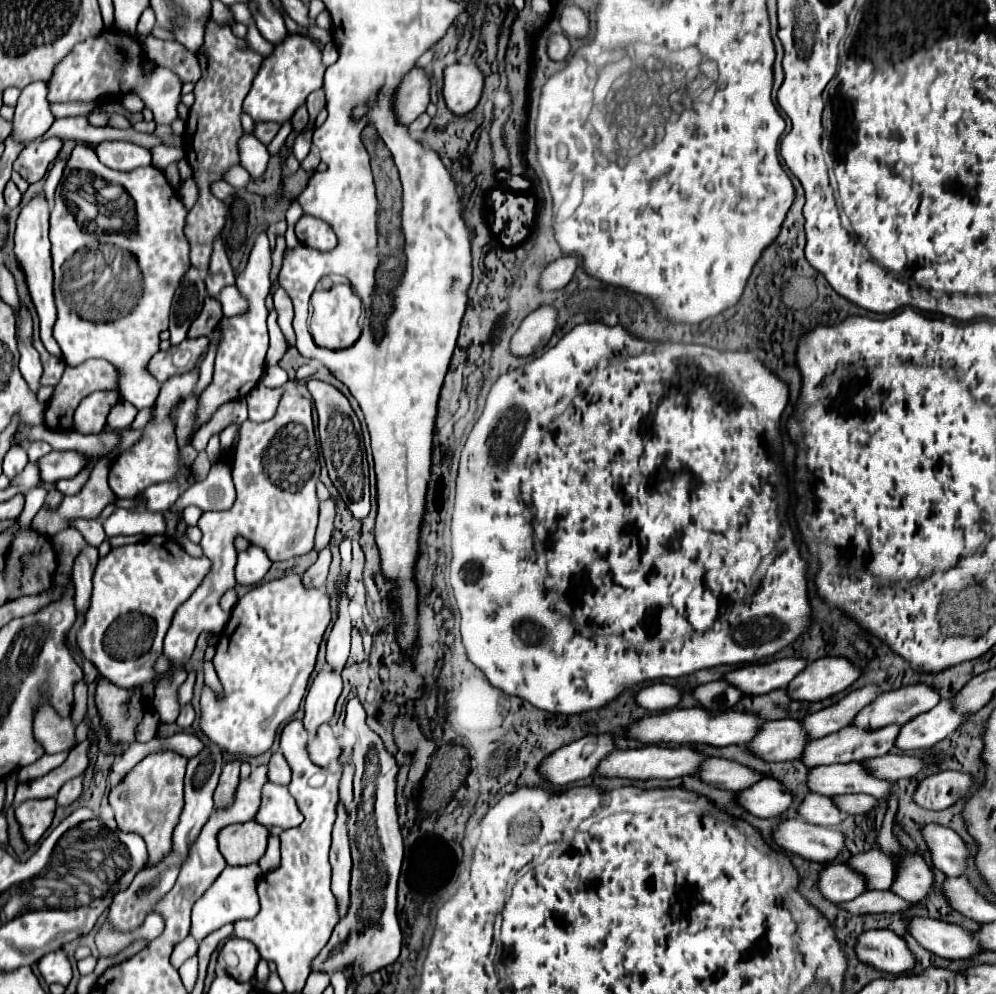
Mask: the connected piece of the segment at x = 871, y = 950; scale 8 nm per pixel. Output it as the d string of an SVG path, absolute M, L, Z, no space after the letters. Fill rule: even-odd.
M874 929L862 933L858 937L856 953L862 963L892 975L910 973L916 967L916 955L908 943L890 929Z

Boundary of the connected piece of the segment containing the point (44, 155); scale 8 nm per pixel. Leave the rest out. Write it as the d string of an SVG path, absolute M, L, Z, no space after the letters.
M50 137L46 141L32 141L14 161L14 171L18 171L28 183L40 181L46 175L50 161L54 161L54 157L58 155L60 147L62 141L56 137Z

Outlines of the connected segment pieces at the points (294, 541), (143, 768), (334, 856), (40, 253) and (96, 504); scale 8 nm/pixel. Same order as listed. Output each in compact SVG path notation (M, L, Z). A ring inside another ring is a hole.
M296 391L282 395L278 413L266 423L244 421L238 435L238 453L232 463L232 479L236 485L236 503L228 511L202 513L198 527L202 531L200 547L212 561L210 577L194 591L190 601L184 601L172 619L172 625L164 639L164 655L174 661L170 677L158 685L154 693L154 711L162 723L174 723L178 705L178 687L186 681L184 663L190 659L196 641L202 633L222 633L231 614L220 607L220 598L234 581L236 565L236 537L248 539L252 545L264 549L270 561L284 561L296 555L304 555L314 547L314 533L318 525L320 501L316 497L316 483L320 479L318 443L312 425L312 403Z
M156 751L146 755L128 777L116 785L108 799L116 813L116 823L120 831L138 833L144 837L150 849L150 863L156 863L170 851L172 831L184 807L184 777L188 759L176 751Z
M342 803L338 805L338 819L332 831L330 865L332 865L332 893L338 901L338 913L340 917L344 917L350 907L352 857L350 857L350 845L348 845L348 835L346 835L346 811Z
M40 191L28 205L22 207L20 217L16 221L16 233L14 233L14 253L18 259L18 265L26 277L30 299L36 307L38 319L40 319L40 339L50 355L60 357L60 347L52 337L52 327L56 321L56 307L52 297L52 257L50 257L50 241L48 241L48 229L50 229L50 205L44 197L44 191Z
M104 455L104 457L96 463L92 475L90 475L90 479L88 479L88 483L84 485L84 489L82 489L78 495L64 497L64 499L60 501L60 505L54 507L54 509L42 507L42 509L36 513L36 517L32 519L32 529L38 531L38 533L42 533L42 535L54 537L56 533L68 529L74 519L96 519L102 512L102 509L108 507L108 503L112 503L112 505L116 505L116 507L122 507L122 509L134 509L134 507L136 507L136 501L134 501L134 499L118 499L118 497L112 493L112 489L110 489L110 485L108 485L108 471L110 471L110 461L108 461L108 457Z

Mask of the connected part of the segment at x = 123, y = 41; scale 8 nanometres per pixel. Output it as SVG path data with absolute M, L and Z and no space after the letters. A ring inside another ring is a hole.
M102 29L102 33L78 43L72 53L58 63L54 77L48 81L50 103L98 103L102 97L118 99L128 93L136 93L154 113L156 125L172 125L180 119L178 105L182 97L182 81L166 67L156 65L152 71L146 71L144 65L146 53L134 35Z

